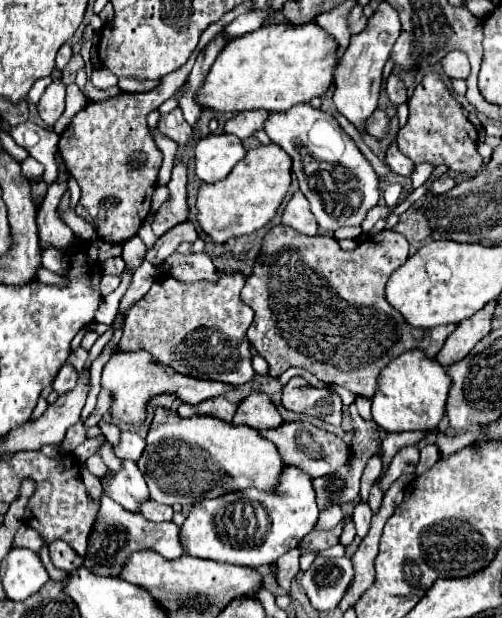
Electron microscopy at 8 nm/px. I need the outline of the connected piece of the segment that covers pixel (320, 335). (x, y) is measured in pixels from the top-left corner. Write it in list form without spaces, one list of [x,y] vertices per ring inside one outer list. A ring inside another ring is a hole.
[[[284,223],[272,227],[266,233],[240,299],[254,309],[254,321],[248,329],[248,341],[266,359],[270,377],[278,377],[288,367],[302,367],[326,385],[340,385],[356,395],[370,399],[376,393],[380,371],[392,359],[410,349],[422,349],[428,357],[436,357],[444,347],[446,337],[456,329],[456,325],[436,327],[434,341],[432,329],[414,329],[406,325],[404,317],[384,299],[384,285],[388,277],[408,259],[406,237],[392,229],[376,233],[372,237],[382,241],[364,241],[354,251],[344,251],[334,237],[308,237]]]

